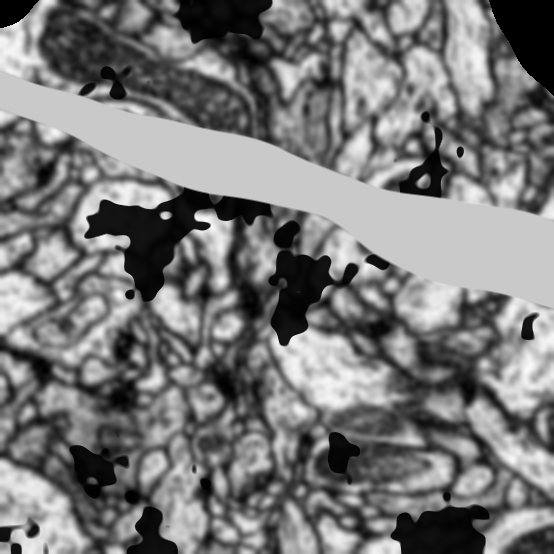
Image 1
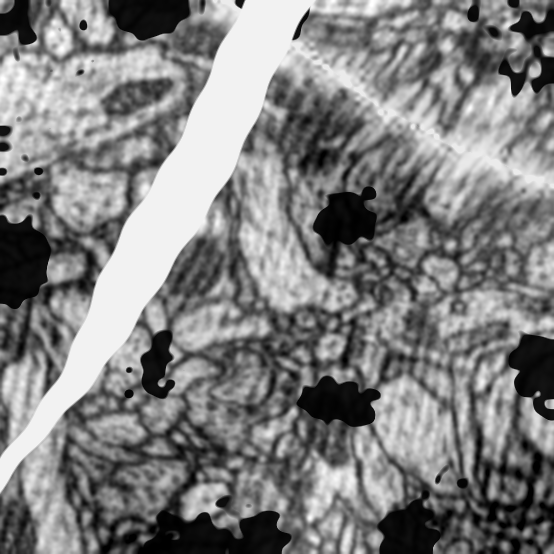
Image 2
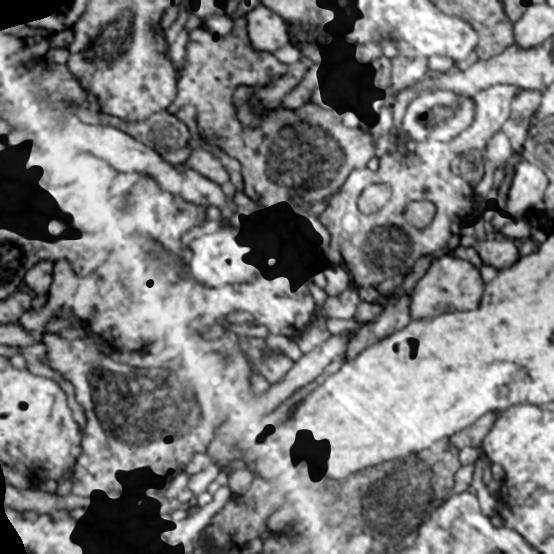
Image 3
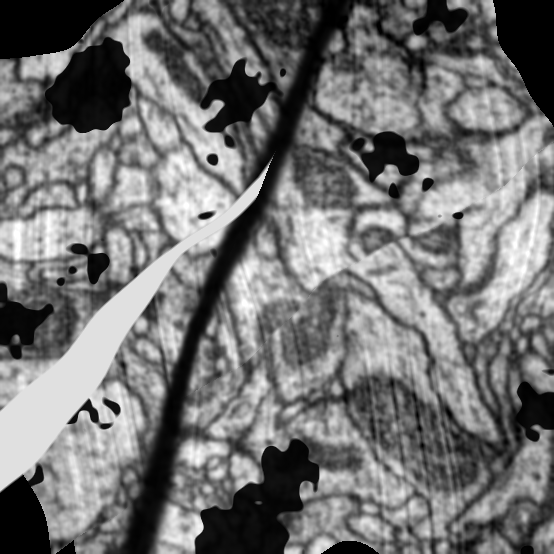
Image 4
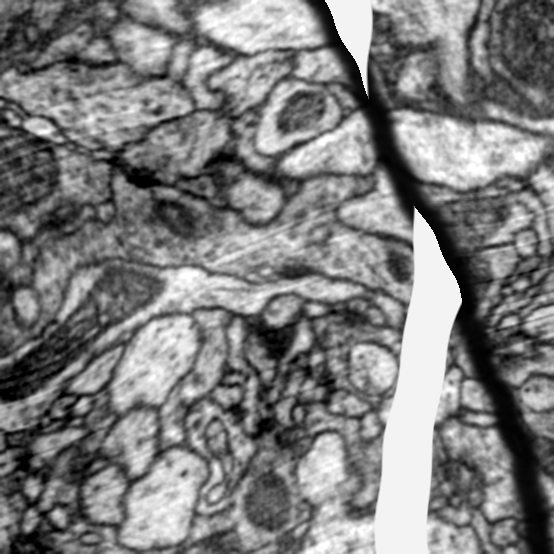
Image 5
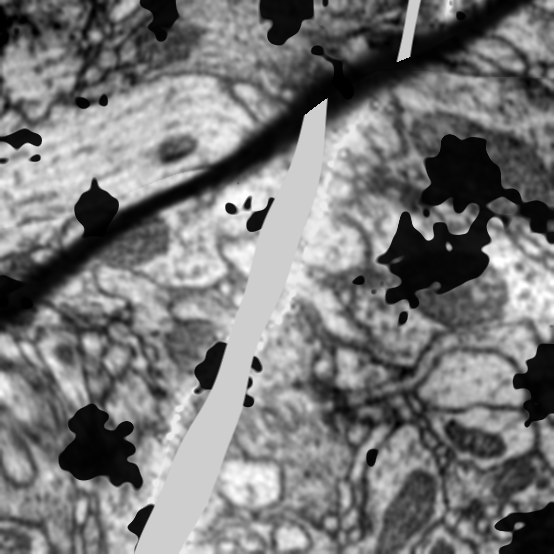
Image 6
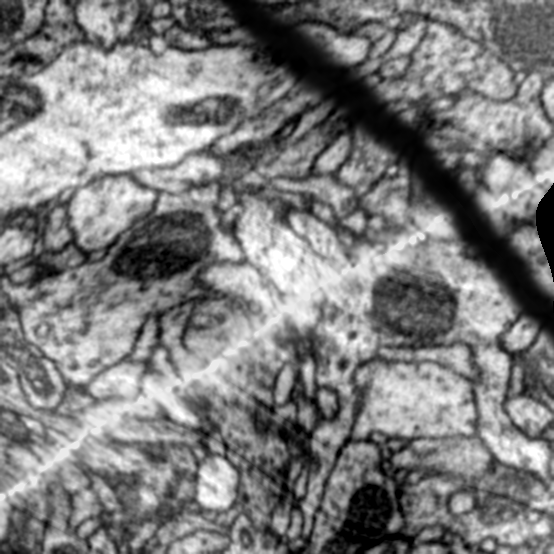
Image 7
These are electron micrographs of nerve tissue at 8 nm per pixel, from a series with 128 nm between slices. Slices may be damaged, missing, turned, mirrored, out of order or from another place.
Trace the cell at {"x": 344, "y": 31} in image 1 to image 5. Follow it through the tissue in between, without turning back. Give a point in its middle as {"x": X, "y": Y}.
{"x": 216, "y": 243}

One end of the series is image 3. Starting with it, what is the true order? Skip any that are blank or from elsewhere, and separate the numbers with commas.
3, 6, 7, 2, 1, 5, 4

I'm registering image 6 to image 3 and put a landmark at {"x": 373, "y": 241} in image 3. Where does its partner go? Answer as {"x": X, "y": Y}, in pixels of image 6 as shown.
{"x": 139, "y": 249}

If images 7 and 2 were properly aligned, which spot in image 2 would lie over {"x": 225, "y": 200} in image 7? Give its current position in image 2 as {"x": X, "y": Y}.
{"x": 250, "y": 227}

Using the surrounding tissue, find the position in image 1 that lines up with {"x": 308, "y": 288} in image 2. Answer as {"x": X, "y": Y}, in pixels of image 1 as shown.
{"x": 258, "y": 328}

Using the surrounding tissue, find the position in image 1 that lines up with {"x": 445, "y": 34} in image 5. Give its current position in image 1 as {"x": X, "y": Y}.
{"x": 551, "y": 346}

